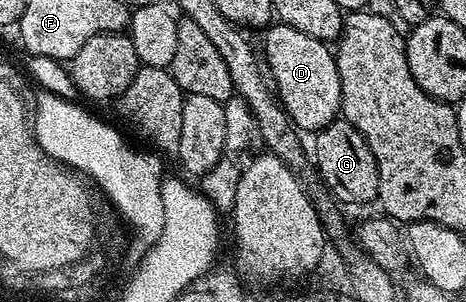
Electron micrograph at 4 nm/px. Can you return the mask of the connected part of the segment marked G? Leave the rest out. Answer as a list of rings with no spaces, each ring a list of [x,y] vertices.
[[[338,118],[316,133],[314,140],[317,141],[314,142],[313,148],[311,146],[311,156],[315,161],[315,172],[316,175],[321,175],[329,196],[342,205],[374,203],[379,194],[379,166],[375,162],[375,154],[371,154],[371,146],[367,146],[367,138],[363,138],[363,134],[359,134],[359,130],[351,126],[351,122]]]

